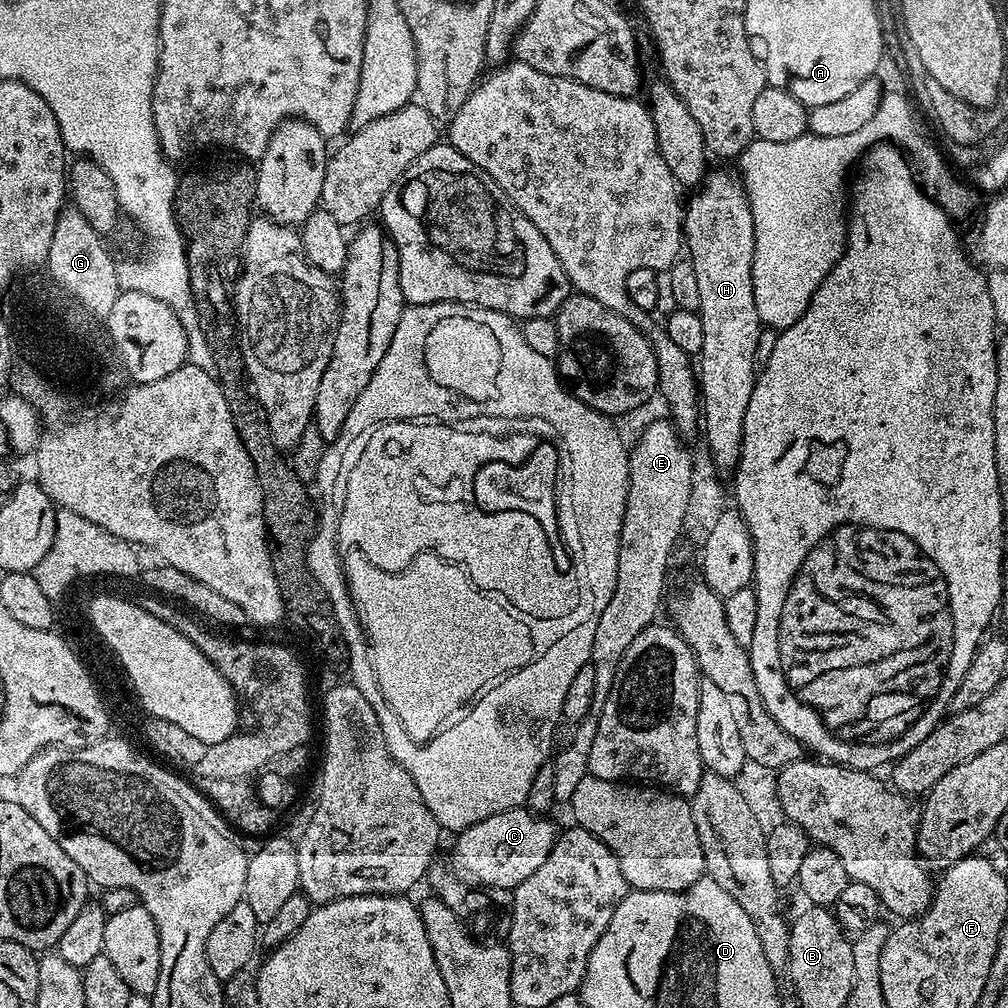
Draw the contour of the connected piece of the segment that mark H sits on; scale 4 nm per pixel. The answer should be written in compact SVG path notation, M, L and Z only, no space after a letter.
M709 171L702 183L695 189L692 201L687 201L684 210L684 227L682 229L682 240L686 245L687 259L694 266L694 274L698 277L698 294L702 298L700 303L700 317L702 318L702 350L698 357L698 395L702 401L702 440L708 445L713 462L720 470L735 469L736 463L740 461L742 450L742 438L744 437L744 423L746 422L746 406L750 406L750 394L754 394L754 386L758 375L758 363L756 351L758 350L759 336L762 331L762 309L754 302L754 290L752 289L752 258L754 252L754 218L750 210L748 196L744 192L743 183L736 180L728 172Z

